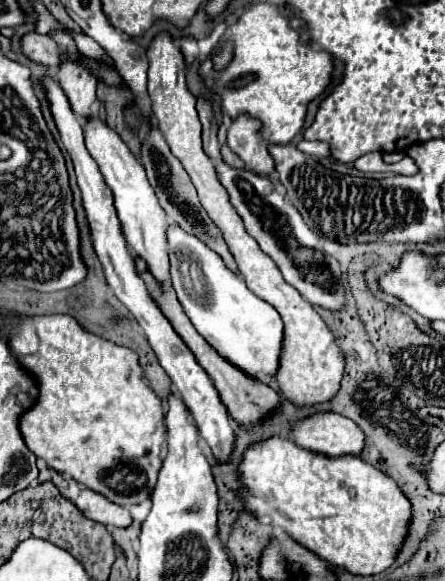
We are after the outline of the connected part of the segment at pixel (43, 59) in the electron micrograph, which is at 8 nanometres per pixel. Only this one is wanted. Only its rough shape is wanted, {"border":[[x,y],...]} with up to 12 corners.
{"border":[[44,34],[20,38],[26,58],[42,66],[58,66],[60,50]]}

